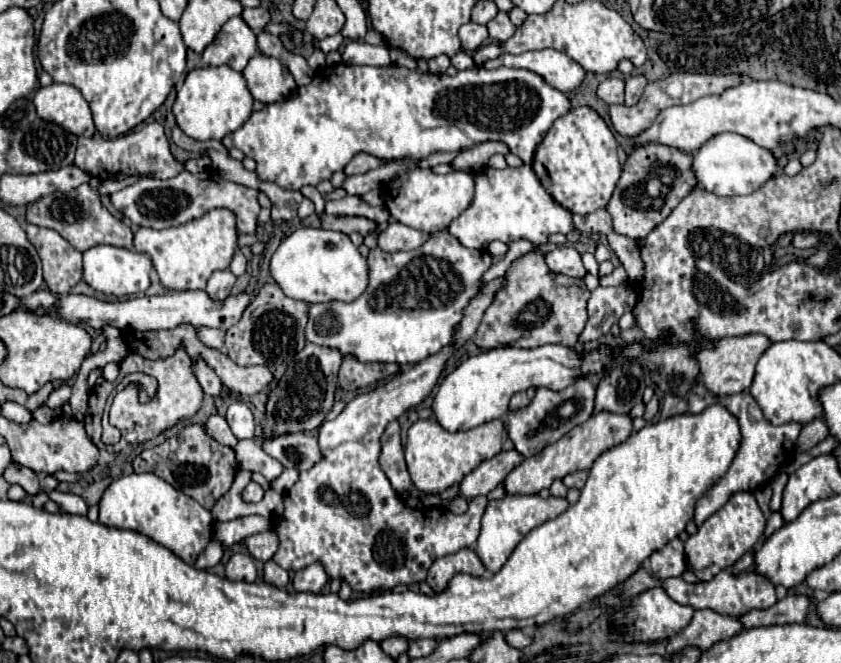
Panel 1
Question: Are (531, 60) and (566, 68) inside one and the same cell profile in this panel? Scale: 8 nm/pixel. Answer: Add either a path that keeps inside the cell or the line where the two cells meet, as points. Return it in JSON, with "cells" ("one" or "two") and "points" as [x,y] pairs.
{"cells":"one","points":[[549,64]]}

